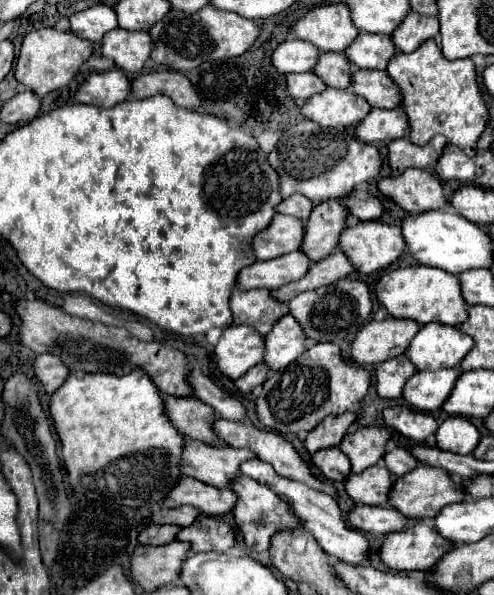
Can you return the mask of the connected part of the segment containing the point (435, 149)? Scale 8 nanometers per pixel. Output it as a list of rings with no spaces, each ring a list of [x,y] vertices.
[[[435,136],[429,144],[417,146],[411,144],[407,138],[393,140],[389,148],[389,164],[393,170],[393,176],[399,176],[405,172],[405,168],[433,168],[439,160],[439,154],[443,154],[445,146],[449,142],[443,136]]]

